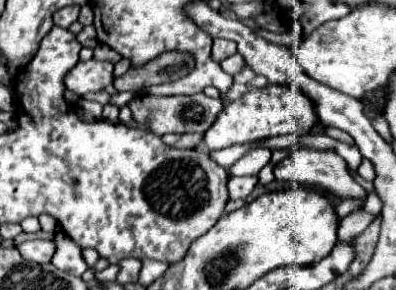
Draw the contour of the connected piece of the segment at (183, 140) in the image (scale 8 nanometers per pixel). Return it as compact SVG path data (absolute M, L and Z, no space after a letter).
M192 133L192 135L164 135L162 141L170 147L178 147L178 149L196 149L202 141L200 133Z

